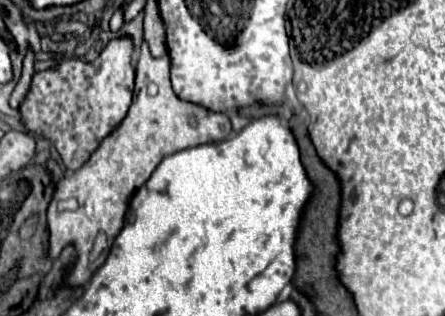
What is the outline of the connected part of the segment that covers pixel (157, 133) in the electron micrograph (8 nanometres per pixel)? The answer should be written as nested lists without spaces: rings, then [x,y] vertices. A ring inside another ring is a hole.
[[[143,42],[137,62],[133,104],[127,116],[109,136],[103,138],[99,148],[91,154],[89,162],[85,162],[77,172],[65,178],[63,184],[59,184],[55,190],[53,202],[71,196],[79,200],[79,210],[75,212],[63,212],[53,202],[47,210],[47,224],[51,234],[49,258],[55,260],[67,244],[75,244],[77,250],[77,262],[67,276],[67,286],[83,286],[91,280],[95,270],[103,264],[103,258],[99,258],[97,262],[89,262],[89,254],[93,250],[97,234],[105,230],[105,222],[125,222],[125,212],[135,190],[149,180],[149,176],[165,156],[205,142],[225,140],[233,130],[231,120],[225,114],[211,112],[203,106],[185,102],[175,96],[169,80],[169,68],[169,56],[153,58],[147,42]],[[191,114],[197,118],[199,126],[189,124]]]

